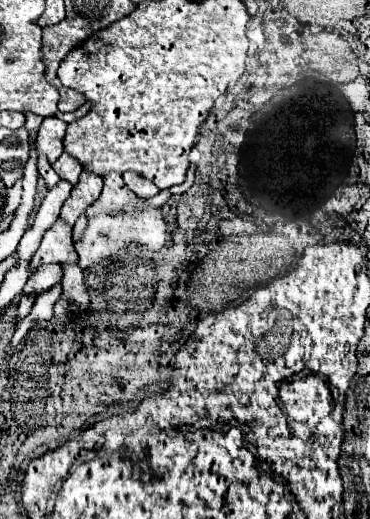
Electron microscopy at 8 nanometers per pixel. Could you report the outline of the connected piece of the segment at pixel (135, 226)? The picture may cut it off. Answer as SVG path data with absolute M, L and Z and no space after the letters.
M150 207L150 209L128 209L124 213L116 213L116 215L96 215L92 219L88 219L88 227L86 233L74 241L74 249L80 257L78 265L82 269L94 269L96 265L106 265L106 261L114 255L118 255L120 249L128 247L128 243L142 243L146 247L150 247L152 251L158 251L164 241L166 241L166 223L162 219L162 213L158 207Z

